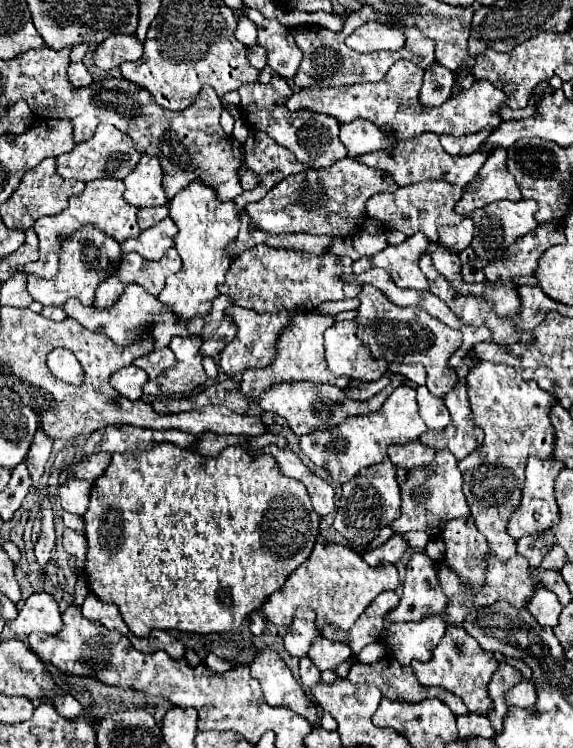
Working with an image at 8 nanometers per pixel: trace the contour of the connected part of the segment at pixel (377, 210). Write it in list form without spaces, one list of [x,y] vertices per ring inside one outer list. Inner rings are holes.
[[[425,181],[409,187],[399,187],[395,193],[377,193],[367,201],[367,215],[377,219],[383,226],[390,226],[404,233],[407,237],[422,231],[431,241],[437,243],[437,230],[441,225],[457,225],[463,217],[455,213],[455,203],[461,197],[463,189],[449,185],[445,181]],[[417,215],[425,215],[425,219],[417,219]]]

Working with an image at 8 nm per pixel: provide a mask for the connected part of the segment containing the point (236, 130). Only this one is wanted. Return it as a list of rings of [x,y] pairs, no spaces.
[[[238,119],[234,123],[232,137],[237,139],[240,143],[244,143],[249,135],[249,127],[243,119]]]

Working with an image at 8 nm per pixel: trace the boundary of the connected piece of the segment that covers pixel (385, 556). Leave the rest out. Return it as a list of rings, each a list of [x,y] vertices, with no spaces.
[[[393,535],[381,547],[375,547],[371,551],[361,551],[359,555],[367,565],[377,567],[379,563],[397,563],[405,551],[407,551],[407,541],[403,539],[403,535]]]

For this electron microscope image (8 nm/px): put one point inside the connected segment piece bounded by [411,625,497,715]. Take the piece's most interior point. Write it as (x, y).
(459, 665)

